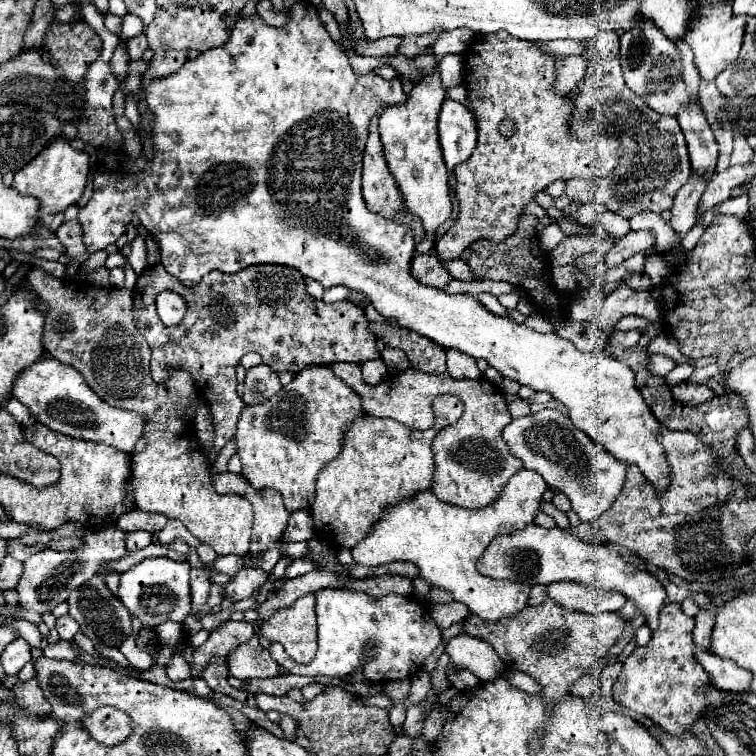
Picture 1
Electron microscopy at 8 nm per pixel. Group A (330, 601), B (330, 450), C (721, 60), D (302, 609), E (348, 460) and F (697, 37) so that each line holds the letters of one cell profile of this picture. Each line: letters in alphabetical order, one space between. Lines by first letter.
A
B
C F
D
E

